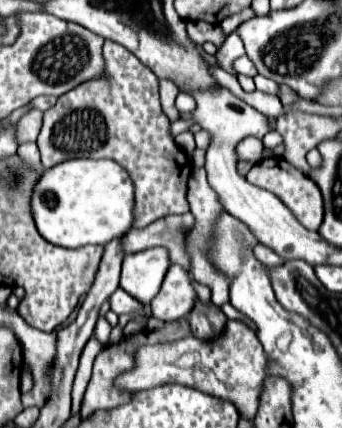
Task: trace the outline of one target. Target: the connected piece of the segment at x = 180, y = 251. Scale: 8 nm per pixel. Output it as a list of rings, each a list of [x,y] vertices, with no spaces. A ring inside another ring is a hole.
[[[193,214],[165,216],[155,220],[145,228],[133,228],[127,236],[121,238],[121,248],[125,254],[135,254],[147,248],[165,246],[169,250],[171,262],[181,264],[189,270],[189,260],[185,254],[185,234],[193,226]]]

